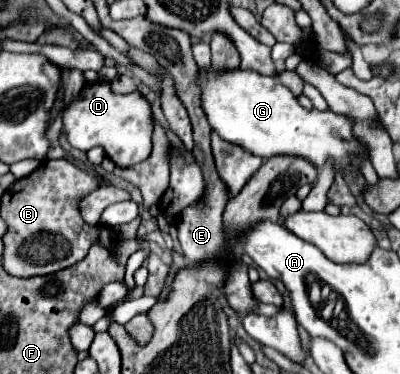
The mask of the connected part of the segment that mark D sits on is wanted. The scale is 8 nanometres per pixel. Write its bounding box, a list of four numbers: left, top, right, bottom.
[63,79,153,167]

